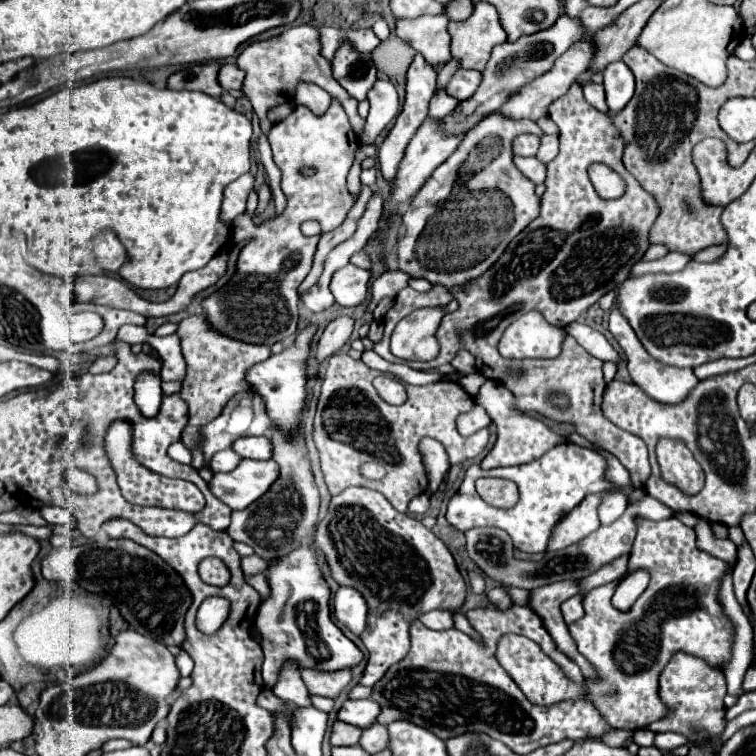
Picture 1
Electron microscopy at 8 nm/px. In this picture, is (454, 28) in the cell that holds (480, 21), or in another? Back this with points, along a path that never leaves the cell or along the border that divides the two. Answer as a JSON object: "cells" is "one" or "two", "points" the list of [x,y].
{"cells":"one","points":[[467,33]]}

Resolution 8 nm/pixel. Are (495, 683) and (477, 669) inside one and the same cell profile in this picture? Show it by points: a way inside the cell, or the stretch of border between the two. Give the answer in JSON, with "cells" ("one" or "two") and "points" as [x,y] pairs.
{"cells":"one","points":[[494,681],[483,679]]}

